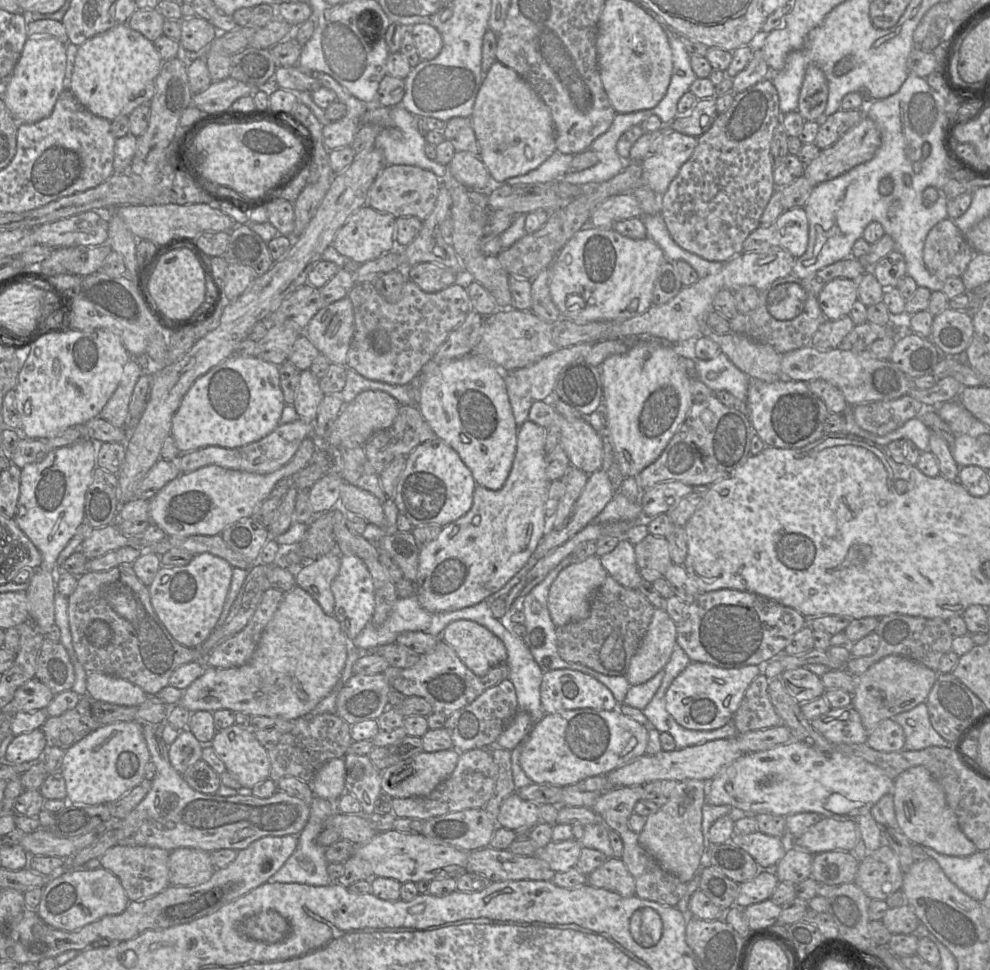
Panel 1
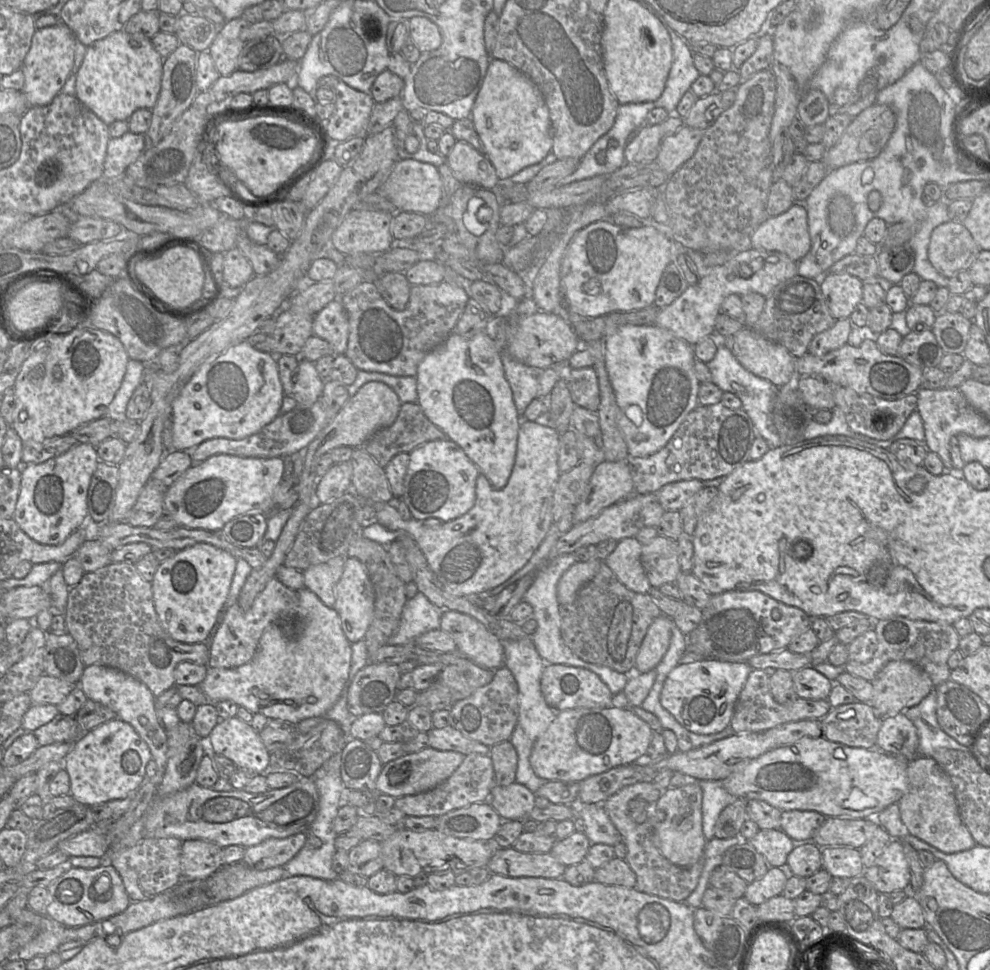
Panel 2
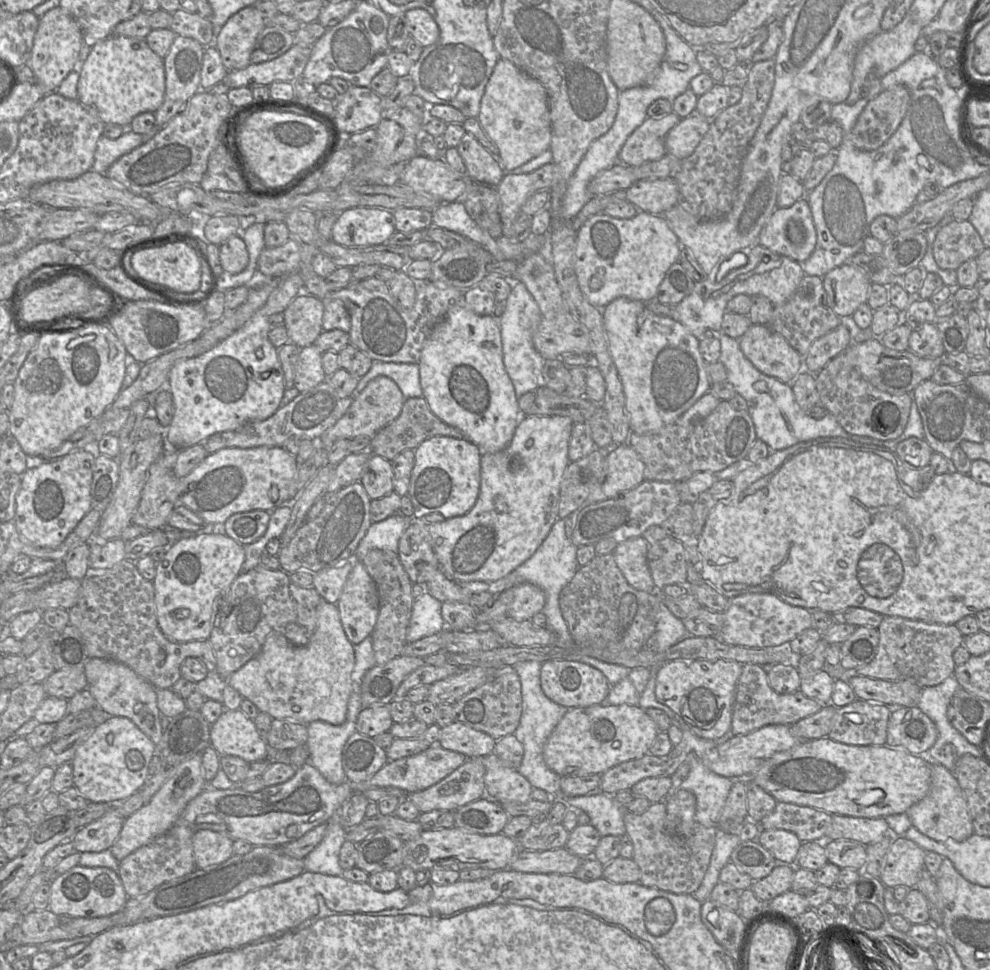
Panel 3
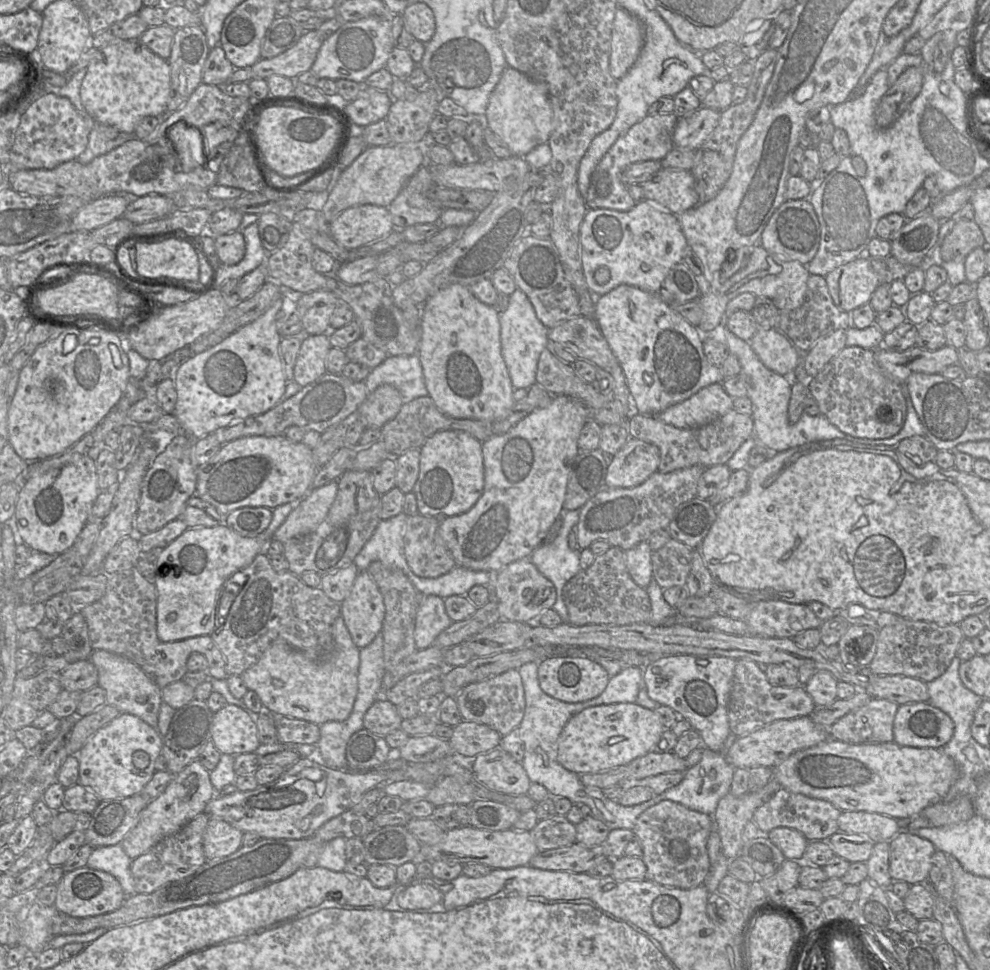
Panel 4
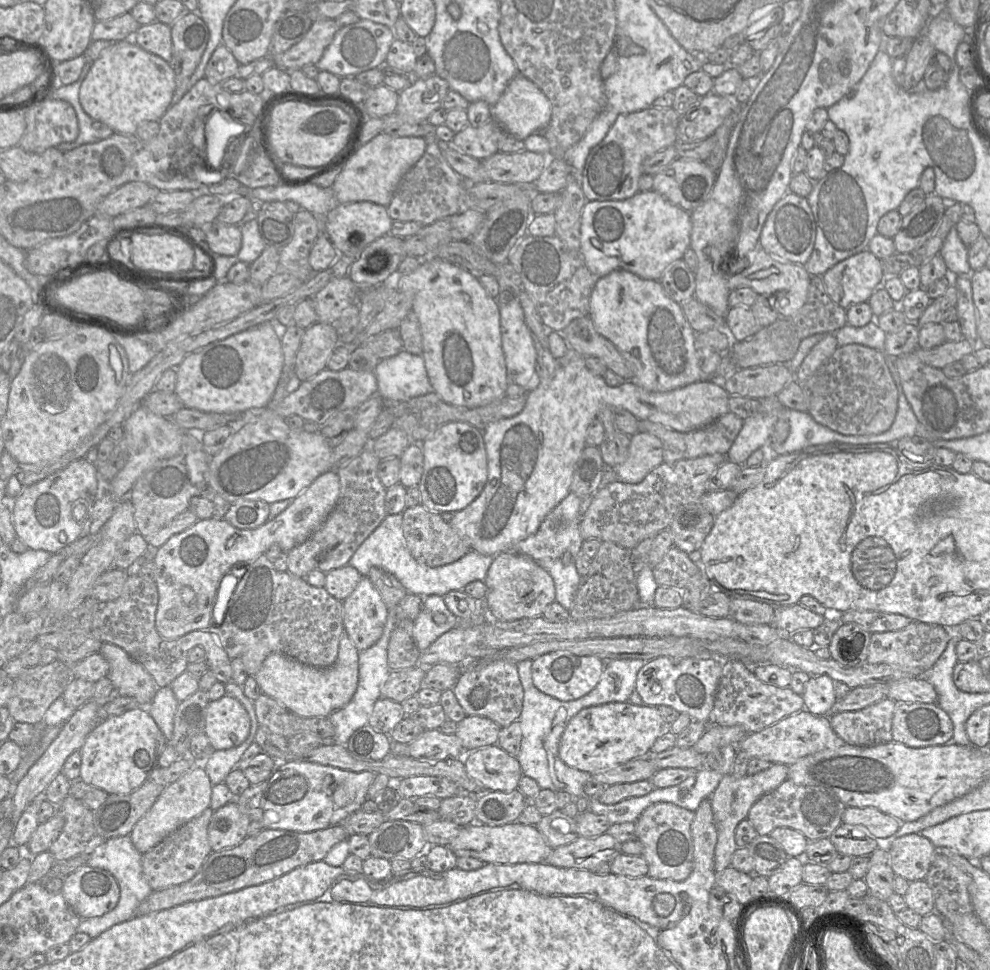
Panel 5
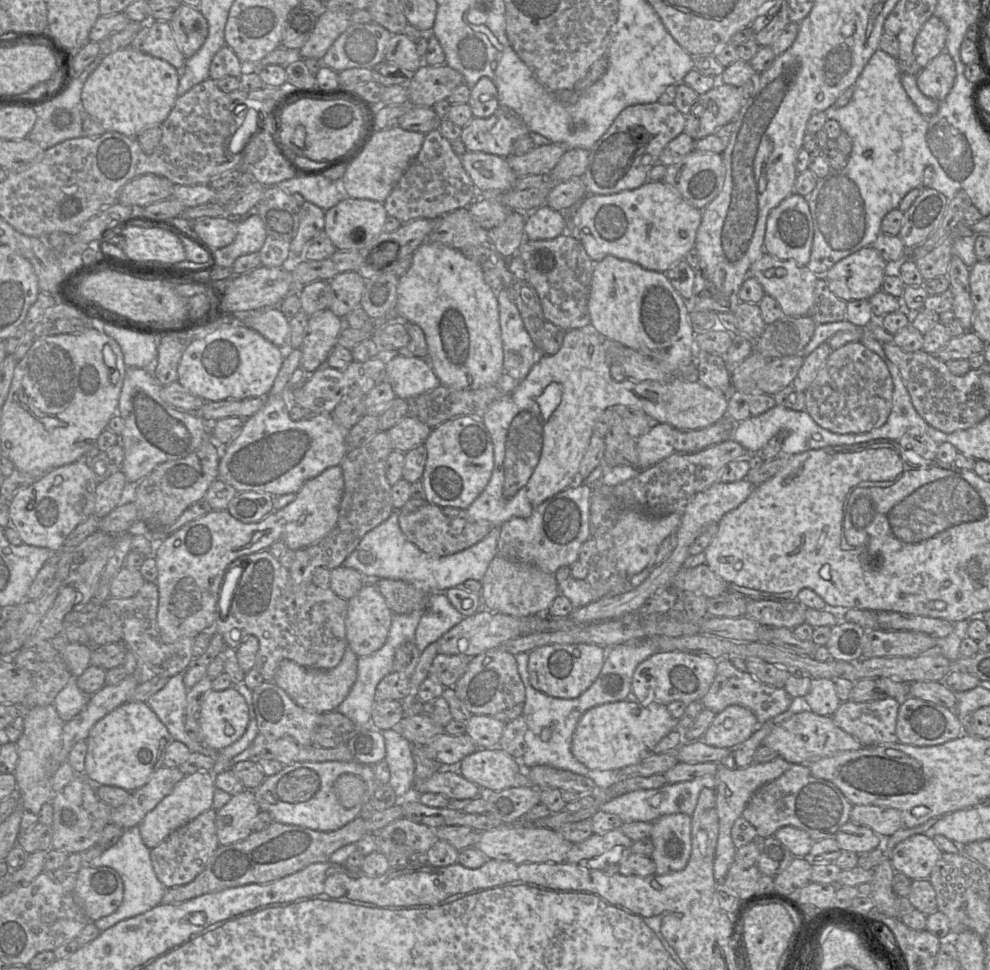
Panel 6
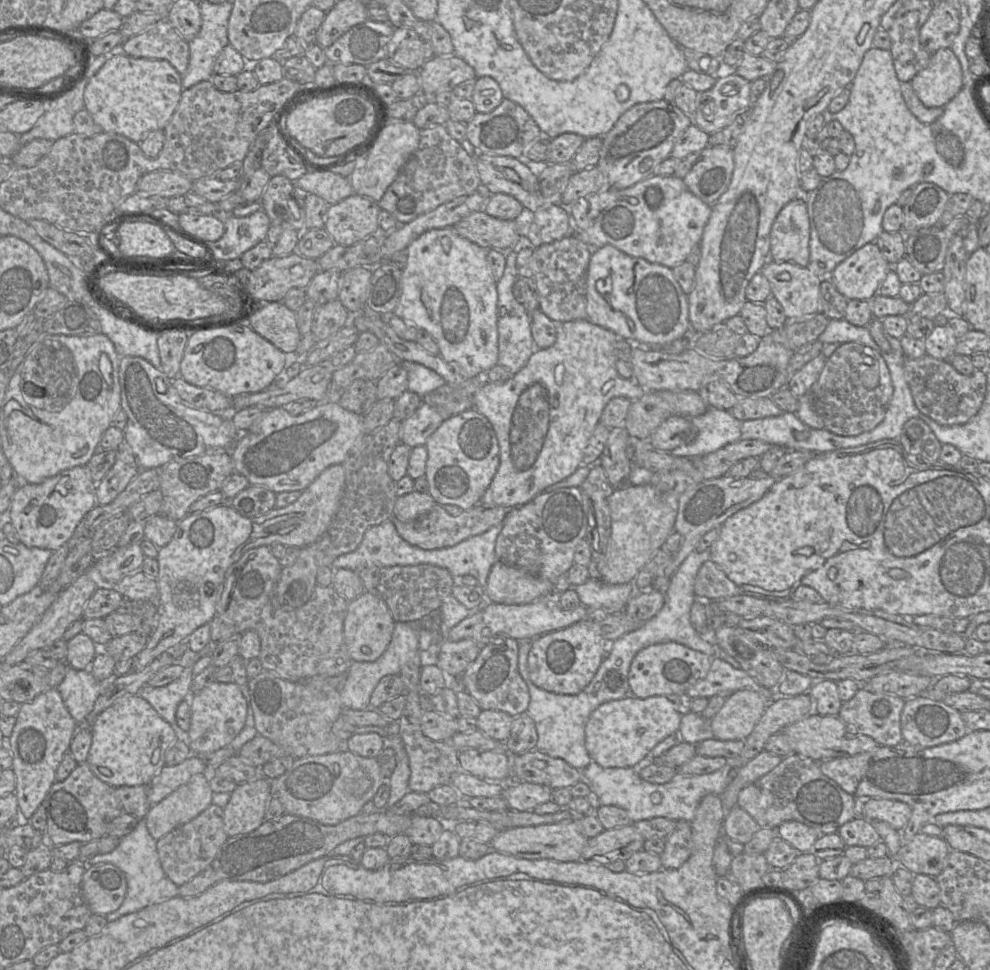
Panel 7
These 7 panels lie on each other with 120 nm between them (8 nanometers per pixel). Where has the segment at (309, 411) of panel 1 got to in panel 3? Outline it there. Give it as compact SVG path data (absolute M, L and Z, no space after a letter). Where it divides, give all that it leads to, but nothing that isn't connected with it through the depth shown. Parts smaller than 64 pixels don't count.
M314 344L301 348L295 367L294 387L306 392L327 379L322 365L323 353Z

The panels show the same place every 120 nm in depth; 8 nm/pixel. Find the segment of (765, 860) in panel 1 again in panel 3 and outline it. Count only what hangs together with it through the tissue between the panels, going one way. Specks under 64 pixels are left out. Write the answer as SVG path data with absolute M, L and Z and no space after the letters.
M780 829L760 830L757 841L764 846L778 863L795 865L801 840L790 831Z

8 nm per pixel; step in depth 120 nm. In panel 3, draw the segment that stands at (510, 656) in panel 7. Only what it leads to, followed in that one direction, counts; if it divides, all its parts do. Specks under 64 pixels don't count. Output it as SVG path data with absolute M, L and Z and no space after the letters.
M502 667L492 679L460 698L453 706L455 721L485 732L495 740L513 734L522 715L520 678L514 667Z

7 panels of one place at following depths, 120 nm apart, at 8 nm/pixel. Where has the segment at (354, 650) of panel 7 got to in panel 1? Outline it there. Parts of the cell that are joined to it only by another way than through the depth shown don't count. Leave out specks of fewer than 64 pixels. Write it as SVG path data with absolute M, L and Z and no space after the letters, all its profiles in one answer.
M341 555L338 575L331 584L335 599L334 616L349 641L356 638L371 621L375 610L374 583L371 573L362 559L353 555Z

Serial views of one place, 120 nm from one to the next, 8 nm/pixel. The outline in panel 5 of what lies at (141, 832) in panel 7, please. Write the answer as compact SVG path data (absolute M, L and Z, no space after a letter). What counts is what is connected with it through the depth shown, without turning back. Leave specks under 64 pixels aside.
M129 835L110 838L94 851L87 865L111 873L118 882L120 897L117 905L111 911L102 916L82 919L77 927L77 932L87 933L91 938L95 938L112 926L135 917L139 904L153 891L143 875L141 858L142 854L134 847Z

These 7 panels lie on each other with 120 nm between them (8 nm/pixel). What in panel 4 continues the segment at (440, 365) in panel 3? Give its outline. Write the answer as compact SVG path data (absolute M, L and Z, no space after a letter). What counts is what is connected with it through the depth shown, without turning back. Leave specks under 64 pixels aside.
M452 284L423 304L418 356L428 396L444 414L495 422L512 412L515 388L502 356L499 313L477 299L469 287Z

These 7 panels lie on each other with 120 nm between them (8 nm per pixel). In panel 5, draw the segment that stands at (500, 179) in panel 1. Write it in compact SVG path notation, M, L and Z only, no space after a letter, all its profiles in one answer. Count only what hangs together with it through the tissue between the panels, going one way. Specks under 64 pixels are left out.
M519 73L511 79L497 103L491 108L491 120L505 133L522 141L531 134L543 132L550 123L551 114L551 103L544 93Z

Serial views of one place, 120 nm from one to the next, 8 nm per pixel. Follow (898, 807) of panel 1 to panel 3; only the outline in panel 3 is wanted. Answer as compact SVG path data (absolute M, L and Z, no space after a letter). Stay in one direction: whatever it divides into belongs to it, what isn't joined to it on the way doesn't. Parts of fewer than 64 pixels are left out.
M932 763L928 793L908 810L912 825L936 841L964 841L974 834L967 800L953 772L939 763Z

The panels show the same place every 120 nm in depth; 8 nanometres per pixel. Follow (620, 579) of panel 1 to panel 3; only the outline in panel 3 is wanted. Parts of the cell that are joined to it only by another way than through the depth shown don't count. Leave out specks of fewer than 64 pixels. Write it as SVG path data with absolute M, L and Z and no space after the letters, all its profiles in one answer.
M642 536L621 542L615 548L615 562L627 582L635 589L657 592L647 562L648 543Z

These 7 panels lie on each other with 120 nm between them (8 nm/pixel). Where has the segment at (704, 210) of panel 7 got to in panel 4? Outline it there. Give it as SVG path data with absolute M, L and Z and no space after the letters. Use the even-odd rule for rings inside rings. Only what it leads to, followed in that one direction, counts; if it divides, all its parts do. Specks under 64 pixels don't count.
M641 200L628 211L597 208L587 210L580 226L583 274L595 297L603 296L620 285L658 293L670 269L682 262L688 243L677 215ZM599 267L607 267L610 279L600 285L594 279Z

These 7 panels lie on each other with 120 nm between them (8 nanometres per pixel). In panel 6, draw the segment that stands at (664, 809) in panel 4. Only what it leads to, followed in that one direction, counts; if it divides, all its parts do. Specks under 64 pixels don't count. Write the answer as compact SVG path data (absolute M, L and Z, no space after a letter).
M684 813L663 815L652 823L650 839L654 844L651 855L656 874L665 875L683 870L691 854L691 816Z

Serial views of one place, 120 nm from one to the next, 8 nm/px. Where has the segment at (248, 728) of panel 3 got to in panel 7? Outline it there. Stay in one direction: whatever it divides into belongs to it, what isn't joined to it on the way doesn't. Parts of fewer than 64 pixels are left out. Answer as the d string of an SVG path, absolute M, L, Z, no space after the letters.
M214 681L201 691L190 696L191 725L187 732L192 754L208 754L227 747L242 731L246 723L247 704L238 687L233 682Z

